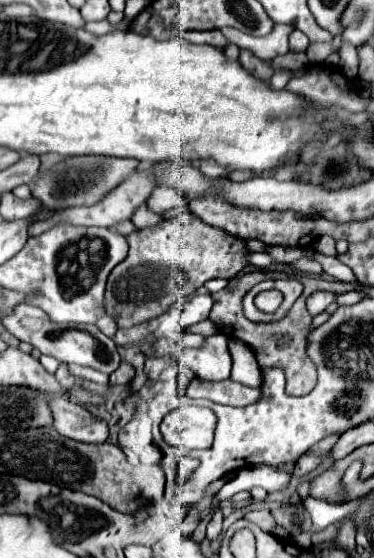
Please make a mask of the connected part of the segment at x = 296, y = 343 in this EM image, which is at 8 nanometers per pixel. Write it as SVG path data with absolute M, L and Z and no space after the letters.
M254 271L254 273L244 273L244 275L236 275L234 279L228 281L228 285L218 291L212 293L214 299L214 307L210 311L210 321L216 323L220 333L226 333L228 337L236 337L240 341L244 341L246 345L250 345L256 353L262 353L262 369L264 367L282 367L286 373L286 393L288 395L306 395L314 389L316 385L316 367L314 363L308 359L306 351L304 351L304 343L307 336L312 331L310 327L312 317L308 313L308 322L304 317L304 304L295 302L285 318L272 323L259 323L248 321L242 313L242 297L248 289L252 289L256 283L264 281L264 271Z

